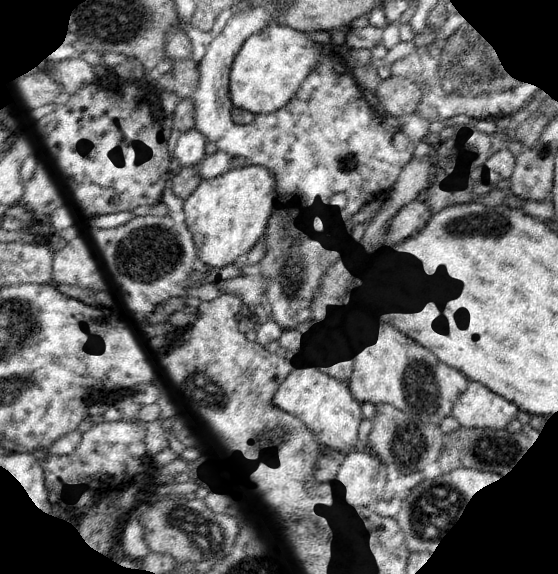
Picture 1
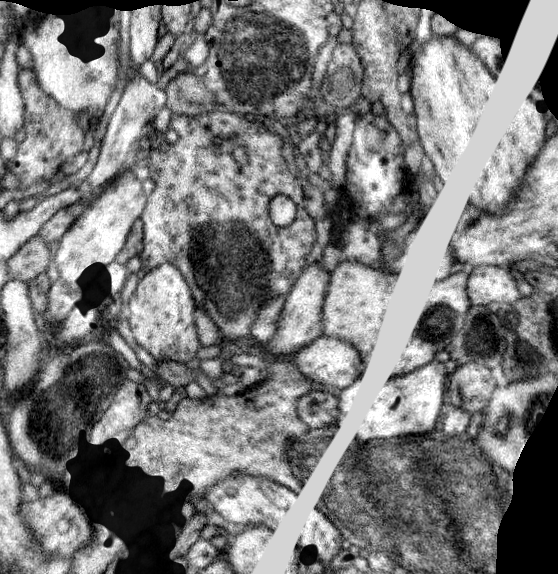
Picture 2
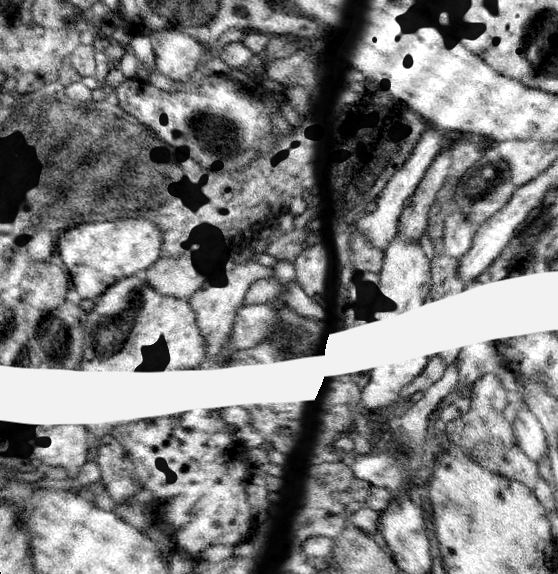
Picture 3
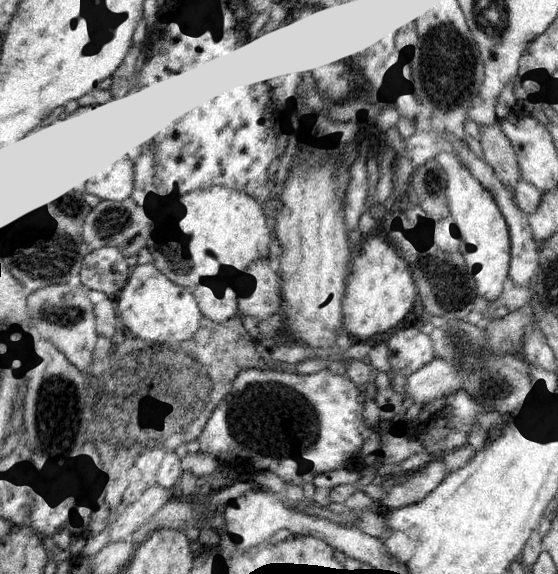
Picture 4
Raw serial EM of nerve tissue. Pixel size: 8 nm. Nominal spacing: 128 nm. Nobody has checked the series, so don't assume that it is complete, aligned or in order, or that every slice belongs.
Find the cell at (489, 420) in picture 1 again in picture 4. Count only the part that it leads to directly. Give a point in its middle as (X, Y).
(109, 176)

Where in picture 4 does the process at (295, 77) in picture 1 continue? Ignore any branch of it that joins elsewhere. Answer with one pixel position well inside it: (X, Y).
(483, 235)

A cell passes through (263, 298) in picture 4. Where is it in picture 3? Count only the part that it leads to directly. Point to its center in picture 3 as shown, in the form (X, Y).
(215, 300)

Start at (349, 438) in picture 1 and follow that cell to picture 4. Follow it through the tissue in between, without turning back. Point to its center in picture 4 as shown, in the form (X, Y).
(161, 312)

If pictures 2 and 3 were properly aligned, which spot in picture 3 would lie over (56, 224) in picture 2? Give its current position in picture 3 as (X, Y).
(440, 361)

